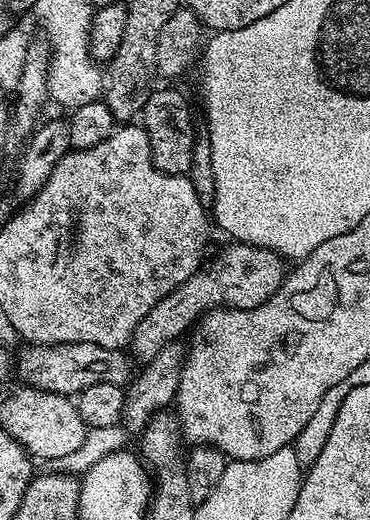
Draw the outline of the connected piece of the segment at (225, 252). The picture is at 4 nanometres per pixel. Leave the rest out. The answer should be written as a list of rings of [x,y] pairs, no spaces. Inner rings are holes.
[[[230,242],[227,248],[220,249],[212,256],[209,257],[204,270],[192,274],[188,282],[176,286],[172,294],[160,298],[160,302],[156,302],[156,306],[152,306],[152,310],[148,310],[144,318],[140,318],[136,330],[130,335],[128,345],[129,355],[135,361],[154,360],[156,354],[164,350],[164,346],[168,346],[173,340],[182,340],[202,316],[213,308],[222,305],[255,308],[268,302],[268,298],[272,298],[272,294],[280,290],[288,275],[288,264],[283,257],[255,244]]]

